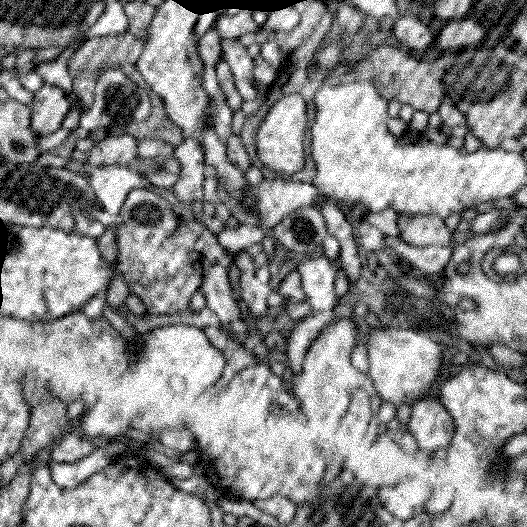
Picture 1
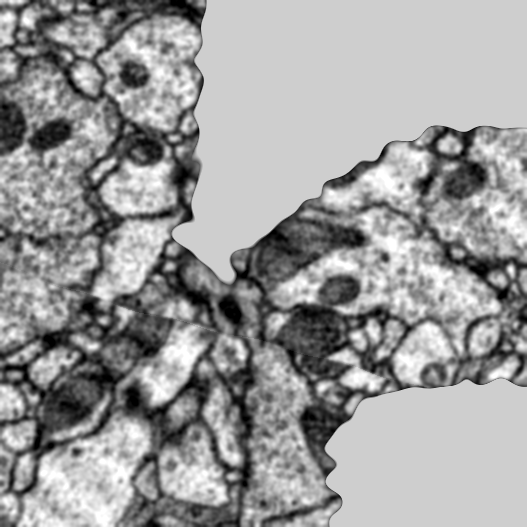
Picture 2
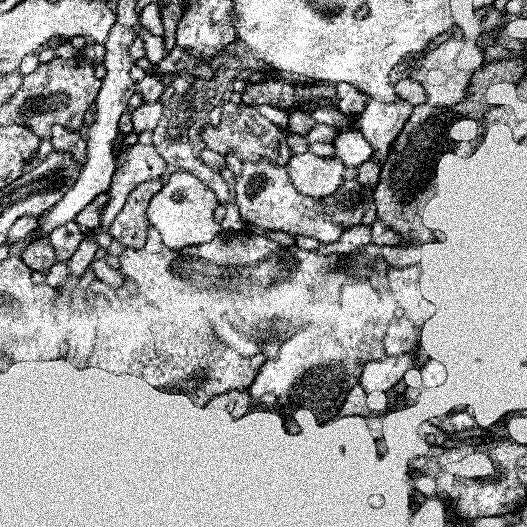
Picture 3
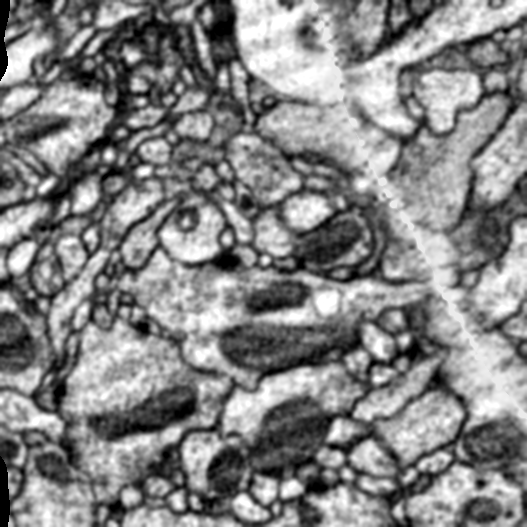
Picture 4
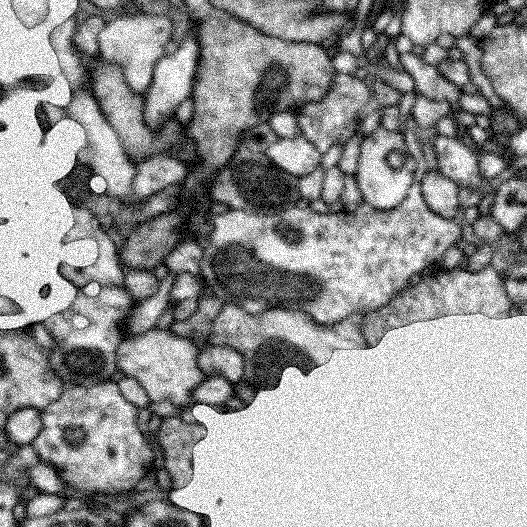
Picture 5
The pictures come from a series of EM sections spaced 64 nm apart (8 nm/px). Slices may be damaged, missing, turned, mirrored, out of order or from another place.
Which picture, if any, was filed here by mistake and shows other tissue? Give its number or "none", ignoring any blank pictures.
1

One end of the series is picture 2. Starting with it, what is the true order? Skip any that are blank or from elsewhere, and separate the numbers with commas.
2, 5, 4, 3

